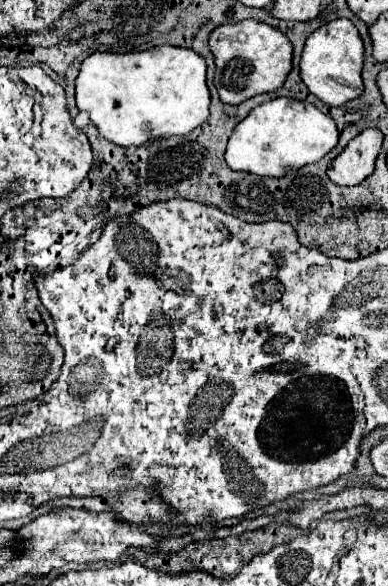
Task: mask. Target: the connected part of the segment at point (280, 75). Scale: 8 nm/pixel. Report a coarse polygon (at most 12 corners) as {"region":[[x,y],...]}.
{"region":[[255,19],[217,27],[215,87],[229,105],[277,91],[291,41]]}

